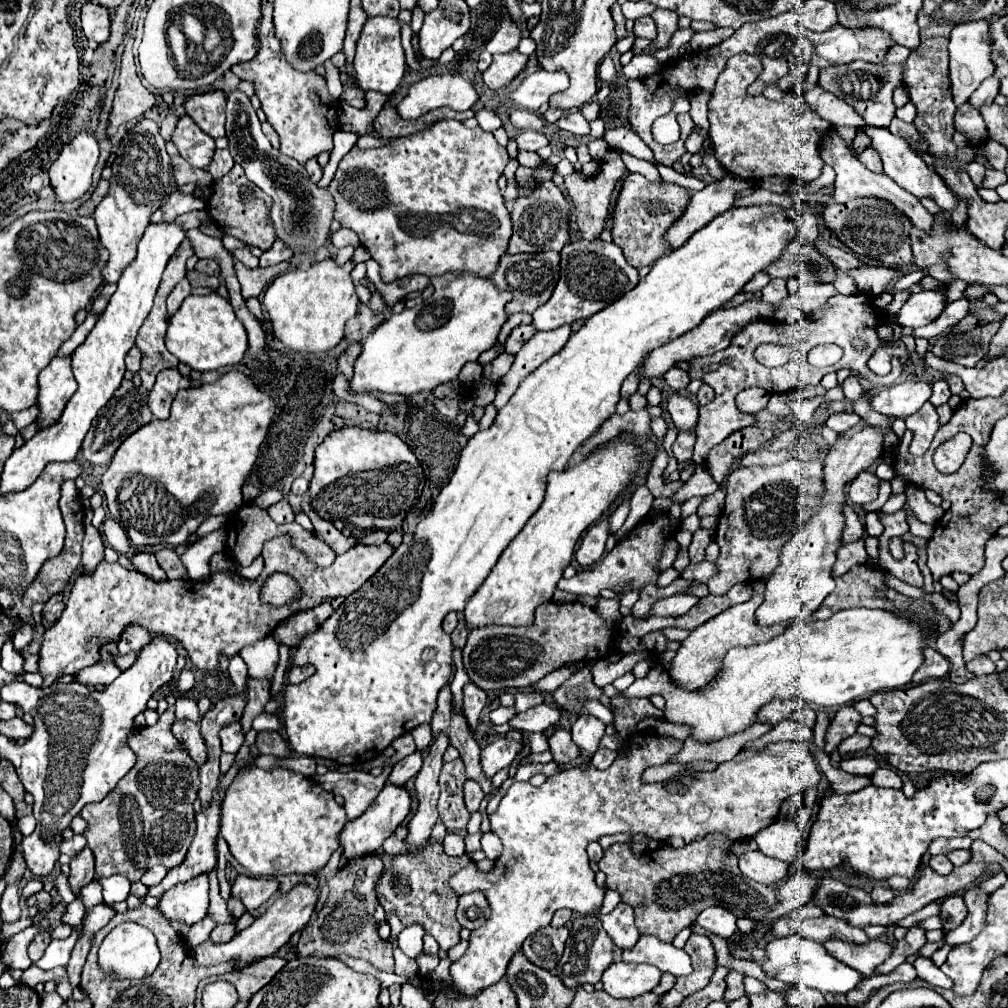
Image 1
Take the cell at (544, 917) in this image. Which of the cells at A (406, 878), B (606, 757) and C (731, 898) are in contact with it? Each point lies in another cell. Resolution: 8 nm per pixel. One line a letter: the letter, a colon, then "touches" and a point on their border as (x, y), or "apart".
A: touches (453, 875)
B: touches (604, 769)
C: touches (712, 833)

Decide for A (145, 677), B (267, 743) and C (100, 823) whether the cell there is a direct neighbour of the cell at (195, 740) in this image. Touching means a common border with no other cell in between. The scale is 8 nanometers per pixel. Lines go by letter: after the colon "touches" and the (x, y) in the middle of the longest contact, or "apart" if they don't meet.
A: apart
B: apart
C: touches (182, 746)

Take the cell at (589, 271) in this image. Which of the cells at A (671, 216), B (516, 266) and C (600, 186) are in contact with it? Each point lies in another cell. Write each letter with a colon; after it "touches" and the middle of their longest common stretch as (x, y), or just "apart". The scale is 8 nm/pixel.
A: touches (624, 255)
B: touches (555, 284)
C: touches (587, 239)

